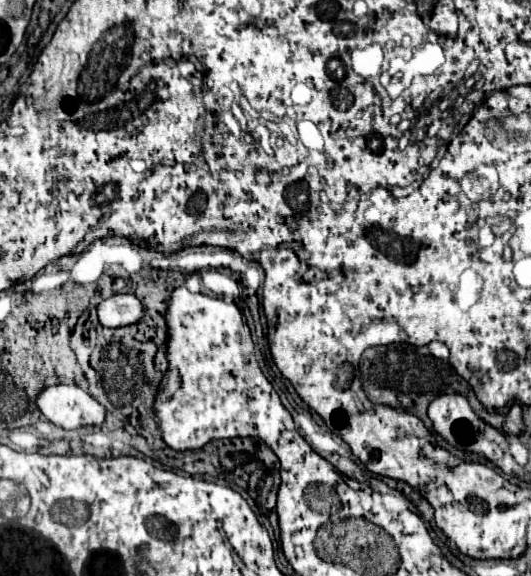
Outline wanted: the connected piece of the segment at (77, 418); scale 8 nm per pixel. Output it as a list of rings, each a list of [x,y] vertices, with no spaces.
[[[53,385],[37,397],[41,413],[61,429],[79,429],[85,425],[101,425],[105,407],[77,385]]]

